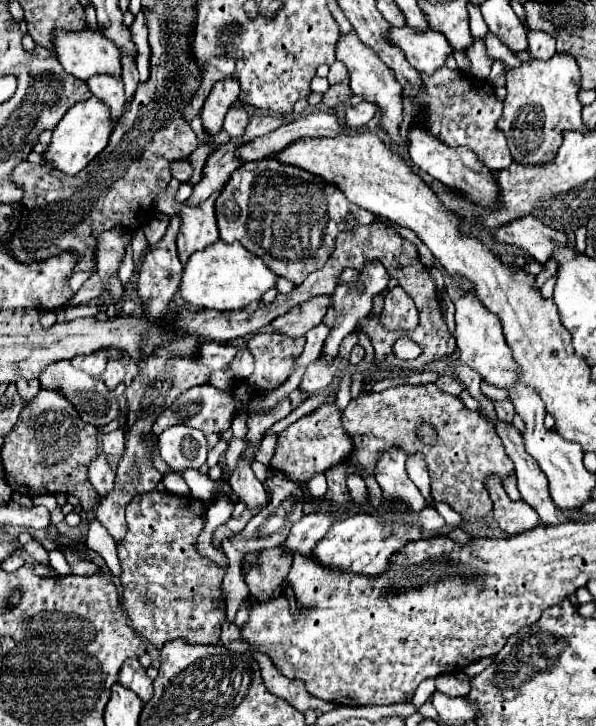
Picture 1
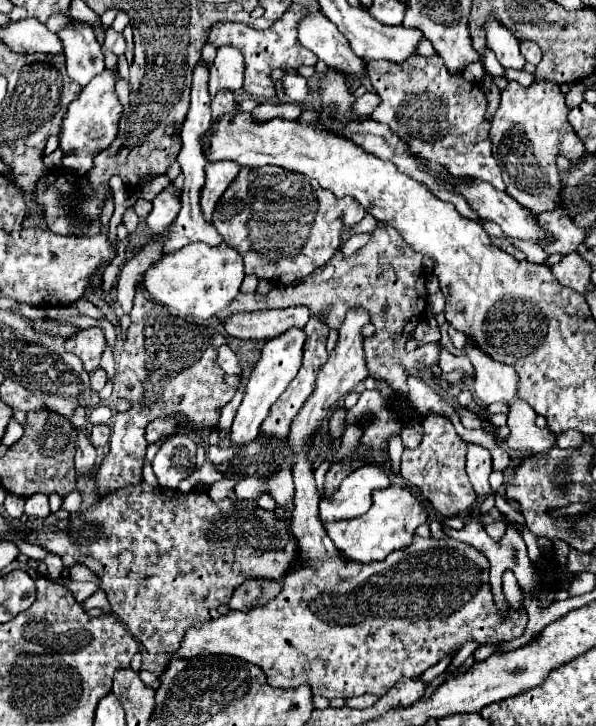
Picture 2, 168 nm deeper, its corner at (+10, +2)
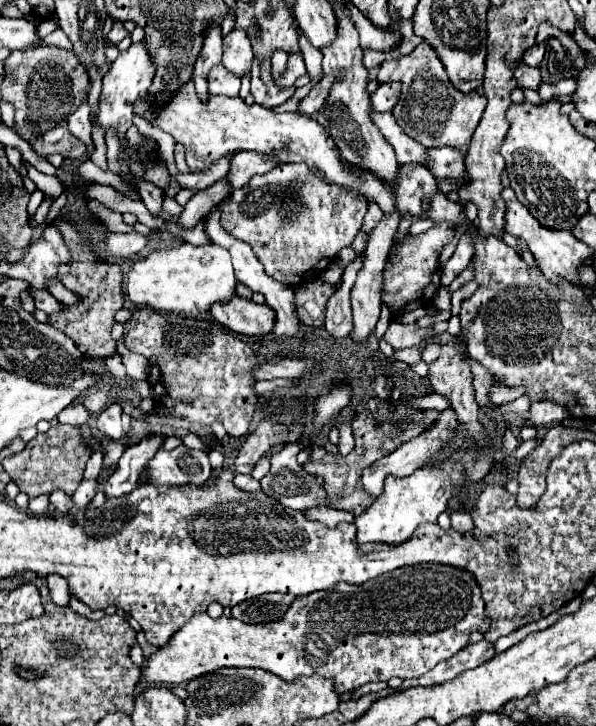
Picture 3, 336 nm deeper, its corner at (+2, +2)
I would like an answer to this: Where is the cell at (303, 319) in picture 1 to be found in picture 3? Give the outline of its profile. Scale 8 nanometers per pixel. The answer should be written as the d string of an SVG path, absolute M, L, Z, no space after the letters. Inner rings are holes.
M234 296L228 302L212 304L210 314L216 322L230 328L232 332L248 336L268 334L274 324L272 310L266 304L256 304L240 296Z

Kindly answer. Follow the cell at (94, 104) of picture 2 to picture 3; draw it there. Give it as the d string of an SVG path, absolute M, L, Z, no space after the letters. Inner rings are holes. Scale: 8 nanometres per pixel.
M146 40L134 42L126 52L120 52L120 56L112 62L112 68L108 74L104 74L104 86L102 86L102 96L100 96L100 110L96 114L96 120L104 126L116 126L118 136L124 136L126 130L132 126L132 104L146 94L146 90L152 84L152 78L156 74L154 62L148 52Z

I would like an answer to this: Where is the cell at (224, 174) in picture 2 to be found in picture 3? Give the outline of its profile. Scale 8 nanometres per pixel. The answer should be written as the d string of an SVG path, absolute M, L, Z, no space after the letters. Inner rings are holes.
M238 152L232 160L228 178L232 180L234 188L244 186L254 174L266 174L272 168L276 168L280 160L276 160L270 154L260 154L260 152Z

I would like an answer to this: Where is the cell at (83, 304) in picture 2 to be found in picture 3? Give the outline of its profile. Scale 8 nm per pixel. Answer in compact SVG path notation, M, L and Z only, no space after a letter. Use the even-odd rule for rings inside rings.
M28 288L28 292L34 299L35 306L38 310L44 310L46 314L60 312L60 302L58 302L48 290L38 290L38 292L36 292L36 289Z

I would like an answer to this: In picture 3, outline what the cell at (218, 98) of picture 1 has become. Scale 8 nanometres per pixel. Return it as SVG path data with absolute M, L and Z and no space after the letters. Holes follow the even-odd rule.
M232 30L228 36L224 36L224 58L222 64L242 76L246 72L250 72L250 64L252 64L254 52L252 52L252 44L248 38L248 32L244 30Z

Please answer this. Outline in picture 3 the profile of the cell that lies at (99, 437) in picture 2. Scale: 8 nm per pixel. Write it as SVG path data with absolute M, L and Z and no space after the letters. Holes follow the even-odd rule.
M110 404L108 408L104 408L96 418L96 428L118 440L122 436L122 406Z

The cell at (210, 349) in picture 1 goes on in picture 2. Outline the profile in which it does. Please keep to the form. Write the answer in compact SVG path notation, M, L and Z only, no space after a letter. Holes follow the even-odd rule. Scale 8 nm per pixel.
M222 344L220 346L220 352L218 352L218 366L226 372L226 374L232 374L232 376L240 376L242 374L242 368L238 364L238 358L236 354L232 352L232 348L228 344Z

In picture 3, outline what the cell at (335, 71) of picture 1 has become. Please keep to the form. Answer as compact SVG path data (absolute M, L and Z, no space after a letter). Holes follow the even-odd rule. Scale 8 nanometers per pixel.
M298 28L298 46L300 46L300 52L302 52L302 56L304 56L306 70L308 70L308 74L310 74L312 80L314 80L316 76L322 74L322 52L320 52L318 48L314 48L314 46L310 44L310 40L304 38L302 34L304 34L304 32Z

